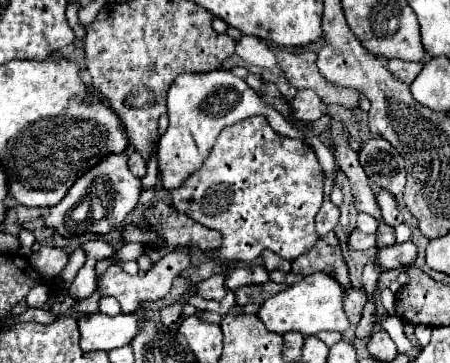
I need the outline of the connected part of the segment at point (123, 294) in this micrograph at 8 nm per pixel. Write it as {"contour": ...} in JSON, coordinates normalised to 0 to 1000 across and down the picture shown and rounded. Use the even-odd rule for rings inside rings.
{"contour":[[[380,694],[362,705],[322,760],[287,760],[278,755],[260,727],[242,733],[238,749],[216,771],[224,815],[256,815],[269,837],[269,860],[300,860],[313,837],[313,826],[358,826],[376,810],[384,766],[393,766],[411,738],[420,733],[420,700],[416,694]]]}

